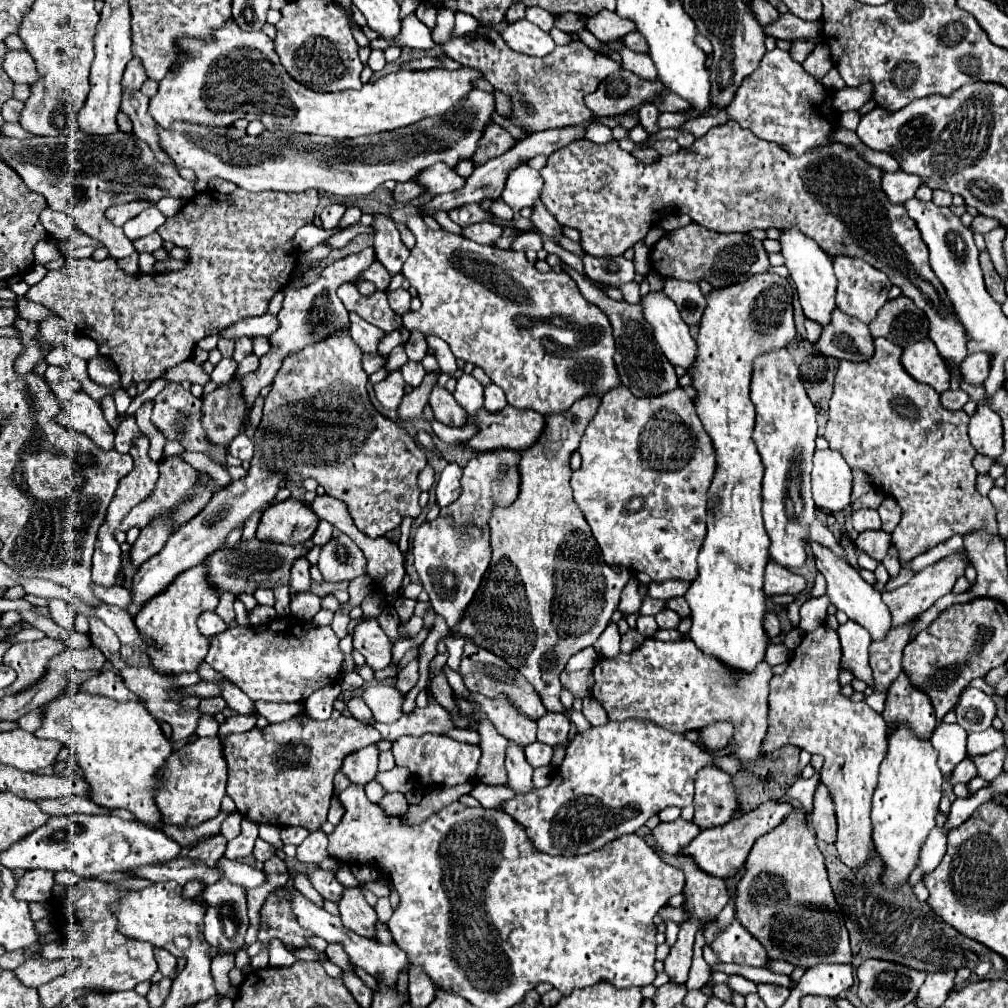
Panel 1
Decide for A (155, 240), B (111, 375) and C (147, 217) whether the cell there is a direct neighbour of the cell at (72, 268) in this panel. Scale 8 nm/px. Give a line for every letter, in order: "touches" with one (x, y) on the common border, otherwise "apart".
A: touches (161, 235)
B: touches (114, 364)
C: touches (162, 223)

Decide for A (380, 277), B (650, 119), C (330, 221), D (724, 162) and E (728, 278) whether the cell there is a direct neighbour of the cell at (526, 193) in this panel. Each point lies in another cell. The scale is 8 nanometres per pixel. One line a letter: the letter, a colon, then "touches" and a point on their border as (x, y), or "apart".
A: apart
B: apart
C: apart
D: touches (543, 185)
E: apart

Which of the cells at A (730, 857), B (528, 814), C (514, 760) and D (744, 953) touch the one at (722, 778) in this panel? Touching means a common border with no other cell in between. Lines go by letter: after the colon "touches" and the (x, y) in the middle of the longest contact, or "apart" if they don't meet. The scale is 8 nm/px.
A: touches (719, 825)
B: touches (697, 774)
C: apart
D: apart

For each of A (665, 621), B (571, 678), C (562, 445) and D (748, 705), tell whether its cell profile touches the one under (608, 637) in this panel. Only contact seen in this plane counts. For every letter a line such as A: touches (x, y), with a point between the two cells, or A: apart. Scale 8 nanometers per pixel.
A: apart
B: apart
C: touches (602, 633)
D: touches (609, 657)

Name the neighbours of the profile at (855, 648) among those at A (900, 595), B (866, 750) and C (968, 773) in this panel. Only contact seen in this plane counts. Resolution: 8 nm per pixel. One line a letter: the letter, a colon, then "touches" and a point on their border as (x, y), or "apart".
A: apart
B: touches (841, 648)
C: apart

